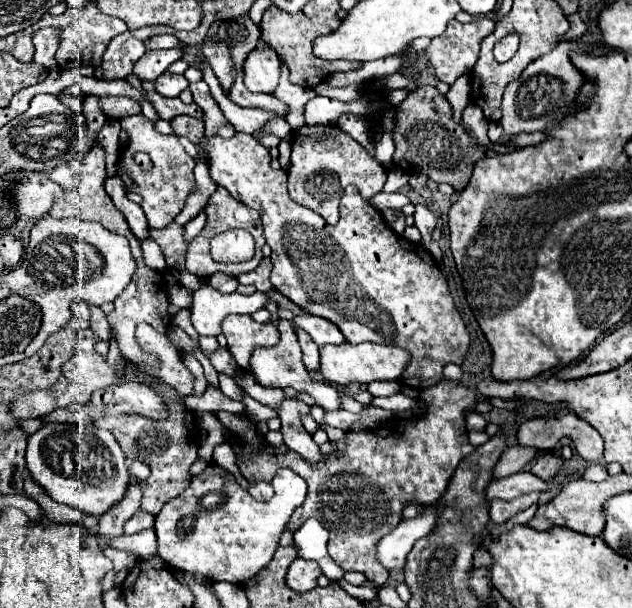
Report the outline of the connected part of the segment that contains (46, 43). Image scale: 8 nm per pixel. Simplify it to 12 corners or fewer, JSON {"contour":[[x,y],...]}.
{"contour":[[61,29],[37,32],[33,60],[47,69],[57,67],[55,53]]}

